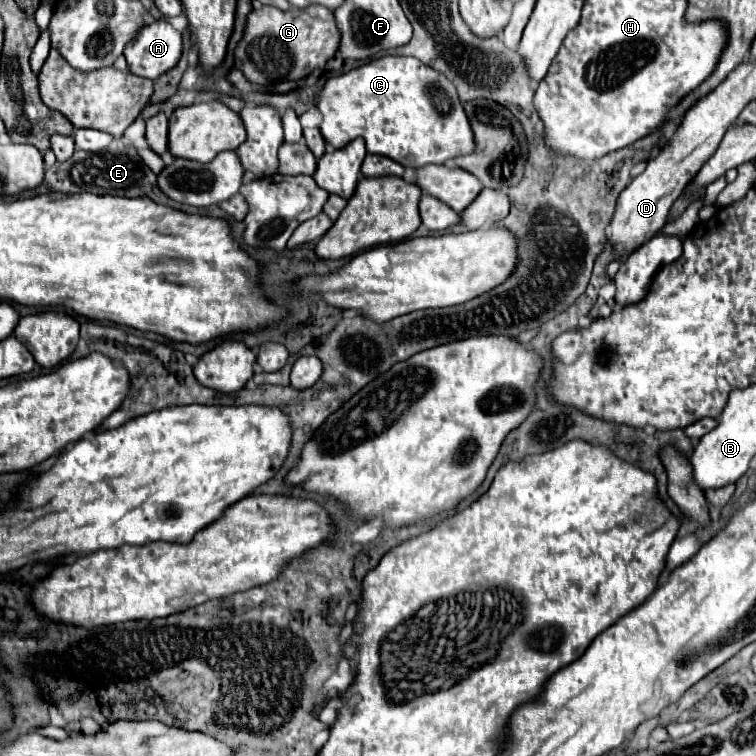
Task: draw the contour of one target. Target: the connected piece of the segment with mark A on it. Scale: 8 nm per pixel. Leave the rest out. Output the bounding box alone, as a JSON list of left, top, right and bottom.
[124,19,182,79]

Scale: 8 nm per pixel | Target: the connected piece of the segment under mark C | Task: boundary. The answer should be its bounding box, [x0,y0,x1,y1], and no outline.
[318,57,476,169]

